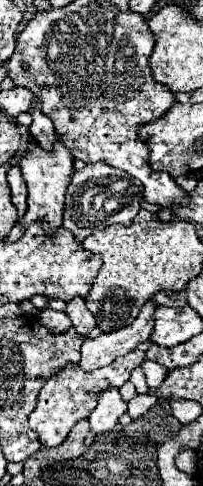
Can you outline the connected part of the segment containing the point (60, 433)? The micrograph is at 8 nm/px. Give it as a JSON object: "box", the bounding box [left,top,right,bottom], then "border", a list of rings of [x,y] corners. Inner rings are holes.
{"box":[29,342,149,446],"border":[[[143,342],[135,350],[131,350],[129,354],[113,360],[105,368],[85,372],[79,366],[73,366],[73,368],[63,368],[53,378],[49,378],[37,396],[35,410],[29,414],[29,428],[39,434],[41,444],[43,446],[59,446],[67,438],[71,426],[77,420],[85,420],[91,414],[91,410],[97,406],[101,392],[105,392],[109,386],[121,388],[129,380],[131,370],[137,368],[139,362],[145,358],[147,348],[149,348],[149,344]]]}

